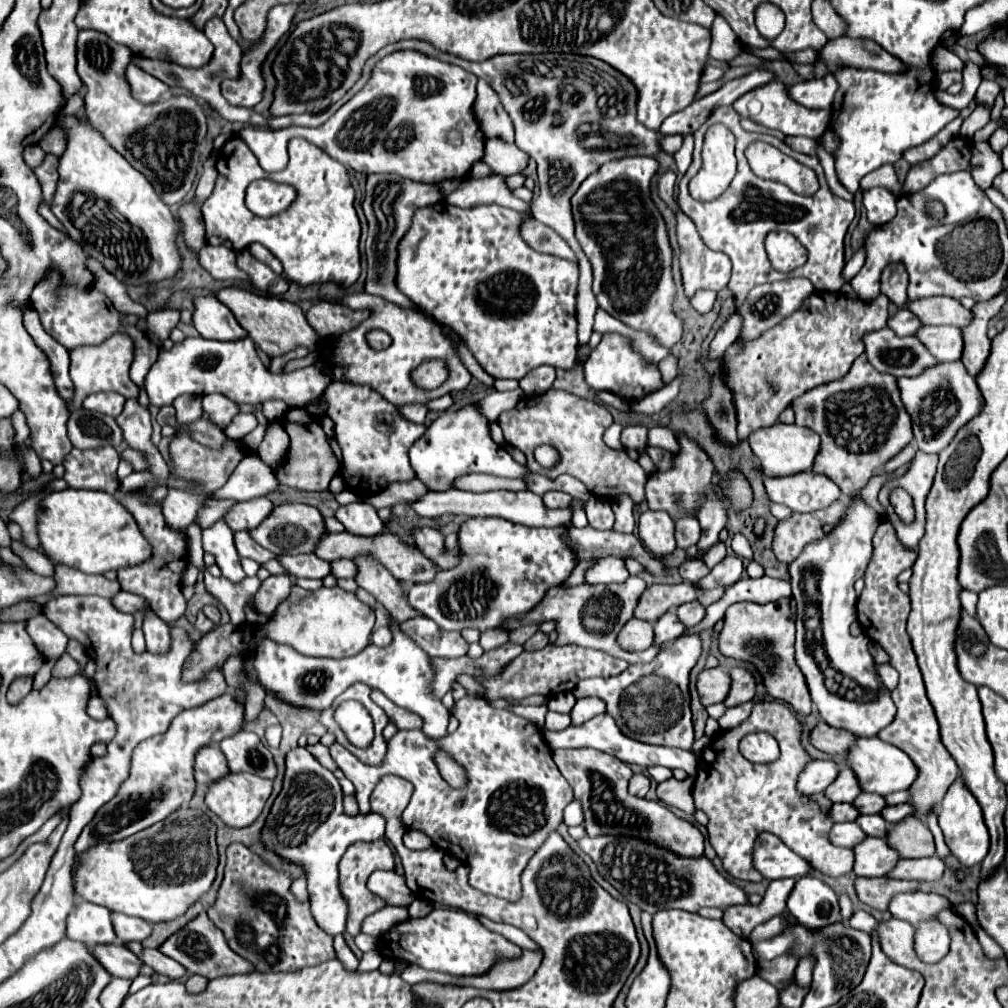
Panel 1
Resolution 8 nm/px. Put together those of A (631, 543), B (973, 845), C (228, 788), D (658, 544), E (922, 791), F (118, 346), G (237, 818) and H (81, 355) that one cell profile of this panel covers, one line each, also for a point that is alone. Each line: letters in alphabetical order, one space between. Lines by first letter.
A
B
C G
D
E
F H

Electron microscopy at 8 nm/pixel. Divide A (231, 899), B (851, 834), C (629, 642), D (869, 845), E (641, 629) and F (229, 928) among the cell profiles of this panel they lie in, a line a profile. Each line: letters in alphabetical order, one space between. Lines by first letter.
A F
B
C E
D

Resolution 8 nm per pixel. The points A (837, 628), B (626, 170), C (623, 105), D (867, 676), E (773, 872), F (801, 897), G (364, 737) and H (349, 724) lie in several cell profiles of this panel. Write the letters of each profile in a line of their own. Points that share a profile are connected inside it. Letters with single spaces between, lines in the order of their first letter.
A D
B
C
E
F
G H

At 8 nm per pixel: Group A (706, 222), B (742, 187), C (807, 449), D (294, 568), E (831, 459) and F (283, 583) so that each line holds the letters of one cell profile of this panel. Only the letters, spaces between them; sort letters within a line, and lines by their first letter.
A B
C
D
E
F

